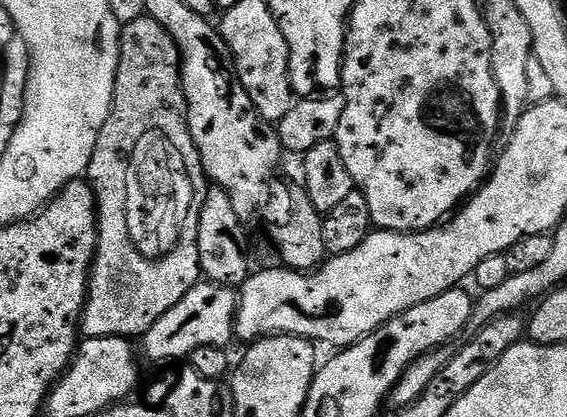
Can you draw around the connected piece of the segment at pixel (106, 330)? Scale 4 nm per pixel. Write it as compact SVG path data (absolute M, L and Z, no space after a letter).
M148 16L137 18L122 26L120 60L116 72L112 108L100 132L100 140L96 140L96 152L92 152L92 160L85 173L90 186L94 189L94 200L98 203L98 247L94 250L94 265L90 268L90 285L80 323L81 333L88 338L137 339L145 334L148 328L152 328L152 324L156 324L156 320L160 320L160 316L164 316L168 308L175 306L189 290L198 285L202 273L197 254L197 226L200 224L201 206L187 204L184 207L185 210L192 210L184 228L184 242L180 248L172 246L172 250L168 252L174 254L160 264L144 262L146 256L136 252L138 240L134 238L128 246L124 238L124 210L133 210L139 205L140 191L146 190L146 182L138 179L138 174L142 174L146 166L138 162L134 170L128 170L128 164L118 155L120 143L123 142L126 132L132 128L140 128L138 138L150 138L150 142L154 142L156 132L174 134L182 142L189 142L186 138L186 132L190 130L186 119L186 97L182 91L182 57L176 48L176 40L172 40L172 36L168 36L168 32L164 32L164 28L160 28L160 24L156 24L156 20Z

